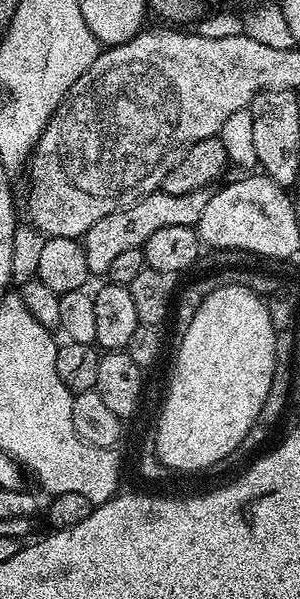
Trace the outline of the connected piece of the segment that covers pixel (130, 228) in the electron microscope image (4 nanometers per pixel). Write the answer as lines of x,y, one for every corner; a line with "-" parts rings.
206,189
194,190
181,196
156,192
145,196
140,202
129,208
118,210
97,220
97,224
93,224
93,228
89,228
81,239
88,271
92,275
106,275
110,271
113,260
117,260
117,256
121,256
121,252
140,249
147,243
149,236
153,236
153,232
157,232
161,228
173,228
174,226
195,228
198,221
201,220
208,197

